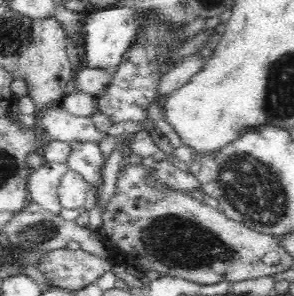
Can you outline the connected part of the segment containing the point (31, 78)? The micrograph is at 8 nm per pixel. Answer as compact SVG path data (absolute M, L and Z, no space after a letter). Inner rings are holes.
M57 17L32 19L30 42L20 53L17 78L25 80L28 95L33 100L39 115L60 104L66 95L64 87L75 73L65 51L66 44L66 34Z

